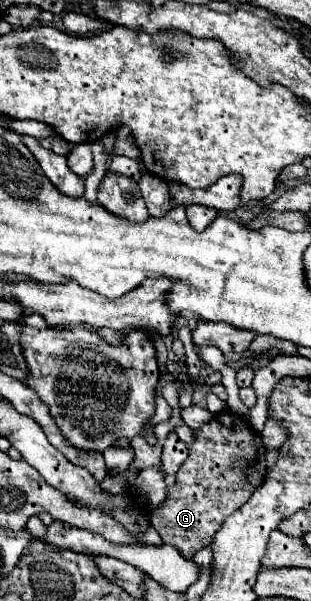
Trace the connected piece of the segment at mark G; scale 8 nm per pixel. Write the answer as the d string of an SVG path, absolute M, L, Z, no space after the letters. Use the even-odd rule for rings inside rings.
M229 409L219 414L217 421L200 427L194 435L194 441L188 445L188 459L180 465L174 487L168 487L164 505L150 511L150 523L162 541L176 547L186 559L192 559L196 551L212 543L224 519L244 505L266 477L262 437L242 417L231 423Z

